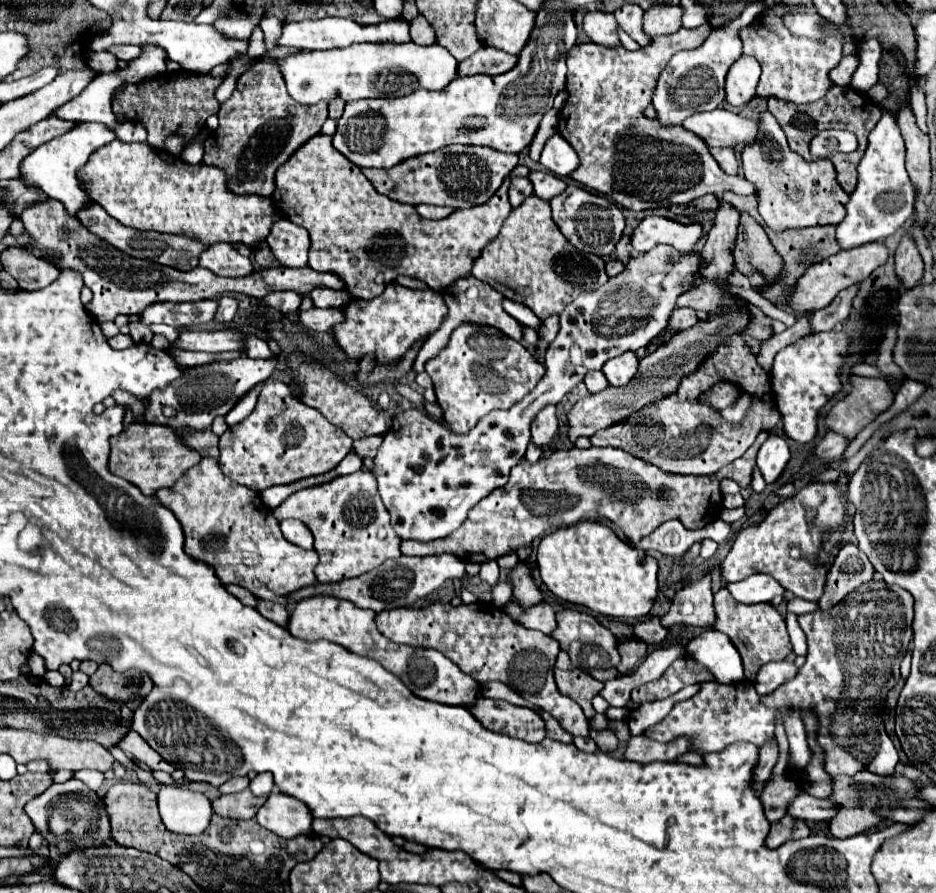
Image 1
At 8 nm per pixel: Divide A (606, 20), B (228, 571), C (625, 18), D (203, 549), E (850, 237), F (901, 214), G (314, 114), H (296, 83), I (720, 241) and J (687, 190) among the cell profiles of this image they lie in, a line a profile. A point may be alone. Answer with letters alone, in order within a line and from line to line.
A
B D
C
E F
G
H
I
J

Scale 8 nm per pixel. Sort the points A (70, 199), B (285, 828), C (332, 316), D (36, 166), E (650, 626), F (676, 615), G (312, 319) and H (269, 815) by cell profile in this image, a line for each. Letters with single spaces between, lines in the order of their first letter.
A D
B H
C G
E
F

